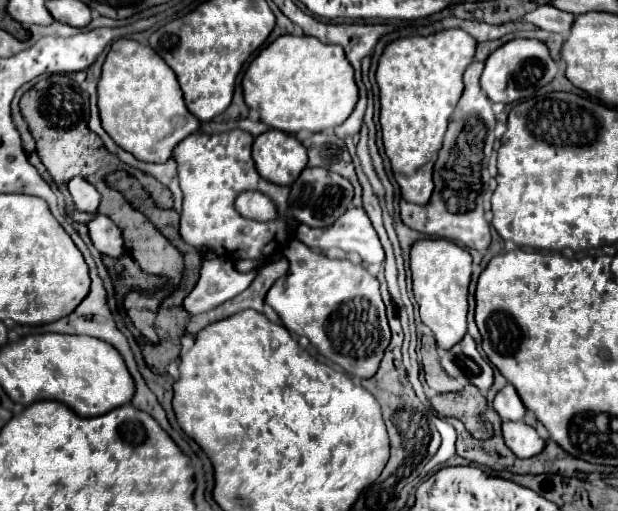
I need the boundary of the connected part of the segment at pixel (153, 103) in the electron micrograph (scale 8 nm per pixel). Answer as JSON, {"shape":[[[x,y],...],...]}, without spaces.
{"shape":[[[132,39],[114,41],[106,55],[102,77],[98,81],[98,109],[100,109],[102,127],[114,139],[114,143],[124,151],[132,153],[136,159],[148,163],[164,163],[172,155],[174,147],[186,135],[194,133],[200,127],[200,121],[186,109],[174,71],[150,47],[140,45],[138,41]]]}

